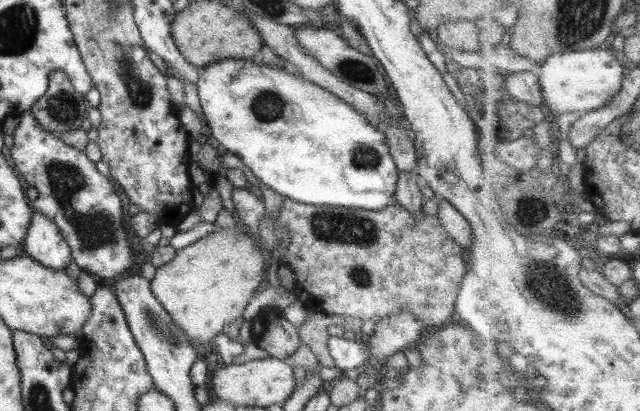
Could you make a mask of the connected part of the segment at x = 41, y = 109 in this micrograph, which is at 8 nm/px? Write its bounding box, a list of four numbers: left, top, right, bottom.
[28,71,88,133]

